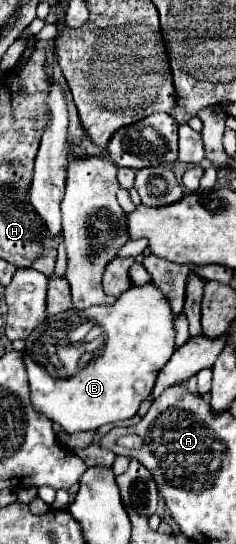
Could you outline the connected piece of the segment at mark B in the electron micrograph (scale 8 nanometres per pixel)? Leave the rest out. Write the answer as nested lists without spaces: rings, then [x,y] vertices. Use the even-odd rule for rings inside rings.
[[[146,284],[146,286],[132,286],[130,290],[126,290],[124,294],[118,296],[118,300],[112,304],[112,306],[90,306],[88,310],[66,310],[62,314],[56,314],[56,316],[48,316],[44,324],[40,324],[28,338],[26,338],[26,348],[24,348],[24,366],[26,366],[26,374],[28,374],[28,382],[30,382],[30,398],[32,398],[32,406],[36,412],[40,412],[42,416],[50,418],[52,422],[58,422],[62,426],[64,432],[68,434],[74,434],[74,432],[82,432],[82,430],[96,430],[104,424],[110,424],[110,422],[118,422],[118,420],[126,420],[126,418],[132,418],[138,410],[138,406],[142,404],[144,398],[150,396],[152,392],[152,386],[154,386],[154,380],[156,380],[156,374],[160,372],[160,368],[168,362],[168,358],[172,356],[174,352],[174,316],[168,308],[168,302],[164,300],[164,296],[160,296],[160,290],[154,286],[154,284]],[[62,346],[74,346],[76,348],[76,354],[78,354],[78,362],[72,364],[72,368],[76,368],[74,372],[60,372],[60,368],[64,368],[64,364],[60,364],[60,358],[58,358],[58,352]]]

